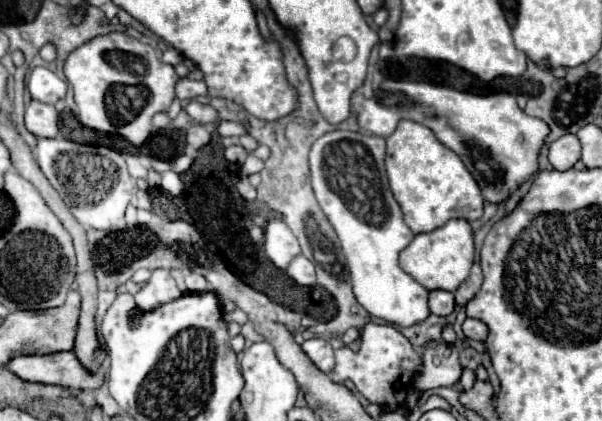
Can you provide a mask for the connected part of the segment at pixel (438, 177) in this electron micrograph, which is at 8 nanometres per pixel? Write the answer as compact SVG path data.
M401 120L397 130L387 138L387 156L385 156L385 168L387 168L387 178L391 192L395 200L399 202L407 226L413 230L413 234L421 232L431 232L439 226L443 226L451 218L463 218L467 222L479 220L483 214L483 196L481 190L475 182L475 178L469 174L461 158L445 148L437 136L433 136L433 130L429 130L423 124L417 124L413 120Z

